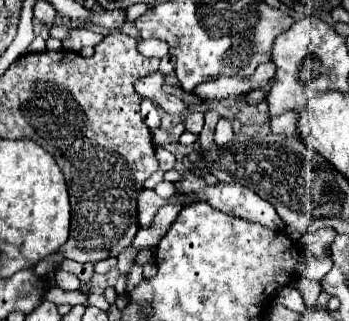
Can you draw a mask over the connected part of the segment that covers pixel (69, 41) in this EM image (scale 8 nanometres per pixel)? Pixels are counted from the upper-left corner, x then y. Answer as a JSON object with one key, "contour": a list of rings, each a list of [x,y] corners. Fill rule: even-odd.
{"contour":[[[76,27],[76,29],[70,29],[70,35],[62,41],[62,45],[64,45],[66,51],[74,51],[74,53],[78,53],[78,47],[98,45],[102,39],[104,39],[104,35],[100,35],[100,33],[92,31],[92,29]]]}

